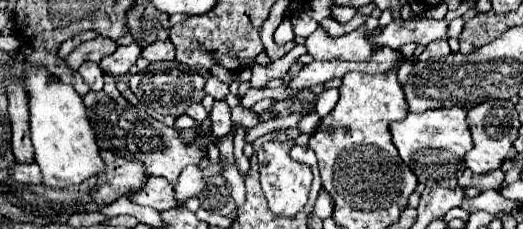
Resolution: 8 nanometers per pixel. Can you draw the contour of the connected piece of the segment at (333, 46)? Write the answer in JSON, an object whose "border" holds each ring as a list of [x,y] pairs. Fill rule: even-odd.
{"border":[[[319,26],[305,40],[307,52],[313,56],[313,60],[355,60],[355,62],[369,60],[373,46],[365,40],[363,28],[365,26],[359,26],[349,34],[333,38],[327,34],[327,30]]]}

